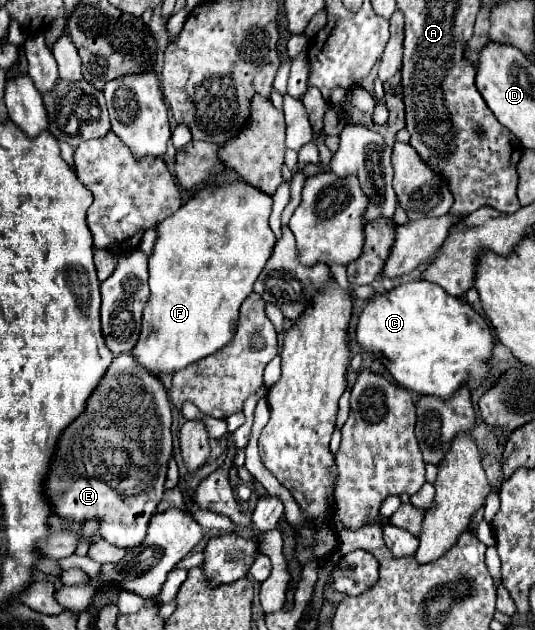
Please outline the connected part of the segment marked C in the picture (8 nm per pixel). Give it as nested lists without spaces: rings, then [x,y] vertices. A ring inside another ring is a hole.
[[[425,280],[407,282],[389,292],[377,292],[359,316],[357,342],[363,352],[375,354],[377,350],[383,366],[397,384],[411,392],[431,394],[437,398],[449,398],[455,390],[459,390],[459,386],[467,384],[469,376],[475,376],[475,384],[481,384],[489,372],[487,362],[493,352],[493,334],[485,318],[477,314],[465,300],[453,298],[439,288],[439,284]]]

